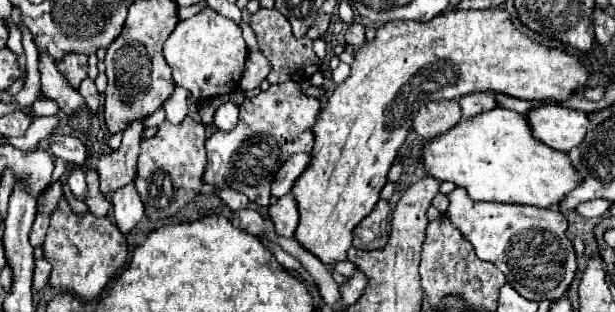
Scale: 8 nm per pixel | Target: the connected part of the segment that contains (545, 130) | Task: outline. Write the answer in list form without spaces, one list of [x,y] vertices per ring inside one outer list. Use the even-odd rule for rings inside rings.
[[[542,103],[526,113],[532,137],[556,151],[570,151],[580,145],[590,121],[584,111],[568,109],[560,103]]]

